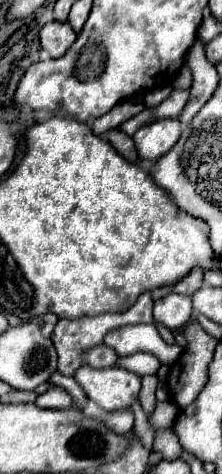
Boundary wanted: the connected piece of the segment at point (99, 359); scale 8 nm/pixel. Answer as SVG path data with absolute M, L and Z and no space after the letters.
M105 344L93 346L87 352L83 352L83 362L91 368L109 368L115 364L115 360L117 360L117 354L113 352L113 348Z

